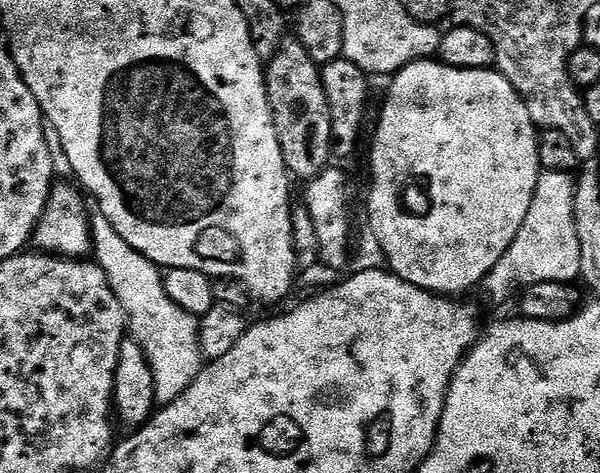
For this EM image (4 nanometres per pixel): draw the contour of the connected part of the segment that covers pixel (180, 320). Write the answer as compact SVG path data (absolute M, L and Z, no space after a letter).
M101 212L90 219L90 241L92 258L98 267L108 276L108 284L112 284L112 292L116 292L116 300L126 313L128 334L133 341L140 344L148 364L152 368L152 376L156 380L156 403L159 407L167 406L202 370L204 359L198 343L198 318L184 312L180 304L172 304L172 298L166 291L164 274L154 263L149 262Z

